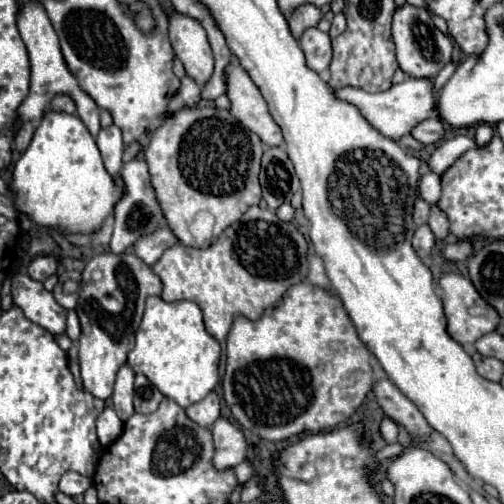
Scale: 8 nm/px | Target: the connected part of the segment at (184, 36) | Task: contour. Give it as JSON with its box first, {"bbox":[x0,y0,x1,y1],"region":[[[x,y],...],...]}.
{"bbox":[168,13,214,87],"region":[[[174,13],[168,33],[172,47],[186,69],[186,75],[190,75],[200,87],[204,87],[204,81],[212,77],[214,69],[214,55],[206,39],[206,31],[194,19]]]}

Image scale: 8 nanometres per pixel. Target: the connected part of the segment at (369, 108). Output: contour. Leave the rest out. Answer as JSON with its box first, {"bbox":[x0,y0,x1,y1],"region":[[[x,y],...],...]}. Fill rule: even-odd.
{"bbox":[334,77,436,141],"region":[[[410,77],[398,85],[392,85],[388,91],[382,91],[382,93],[368,93],[368,91],[356,89],[356,87],[340,87],[334,93],[336,93],[336,99],[352,103],[366,117],[366,121],[372,127],[376,127],[384,137],[394,139],[394,141],[408,135],[420,121],[428,119],[436,109],[436,95],[432,93],[430,79],[412,79]]]}

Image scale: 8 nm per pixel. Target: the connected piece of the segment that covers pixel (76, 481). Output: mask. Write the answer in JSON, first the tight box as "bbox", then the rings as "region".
{"bbox":[60,473,92,497],"region":[[[64,473],[64,477],[60,479],[60,491],[64,495],[70,495],[70,497],[76,497],[76,495],[84,495],[88,489],[92,487],[92,479],[90,477],[84,477],[80,473]]]}

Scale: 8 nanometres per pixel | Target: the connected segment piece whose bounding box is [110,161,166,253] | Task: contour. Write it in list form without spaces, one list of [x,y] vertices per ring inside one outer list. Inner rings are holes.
[[[128,161],[122,167],[120,175],[122,175],[124,185],[126,185],[126,195],[118,201],[118,205],[114,209],[114,233],[112,233],[112,241],[110,241],[112,253],[124,253],[140,237],[146,237],[148,233],[154,233],[156,229],[166,227],[164,213],[162,213],[160,203],[156,201],[156,193],[152,189],[152,181],[150,181],[146,161]]]

